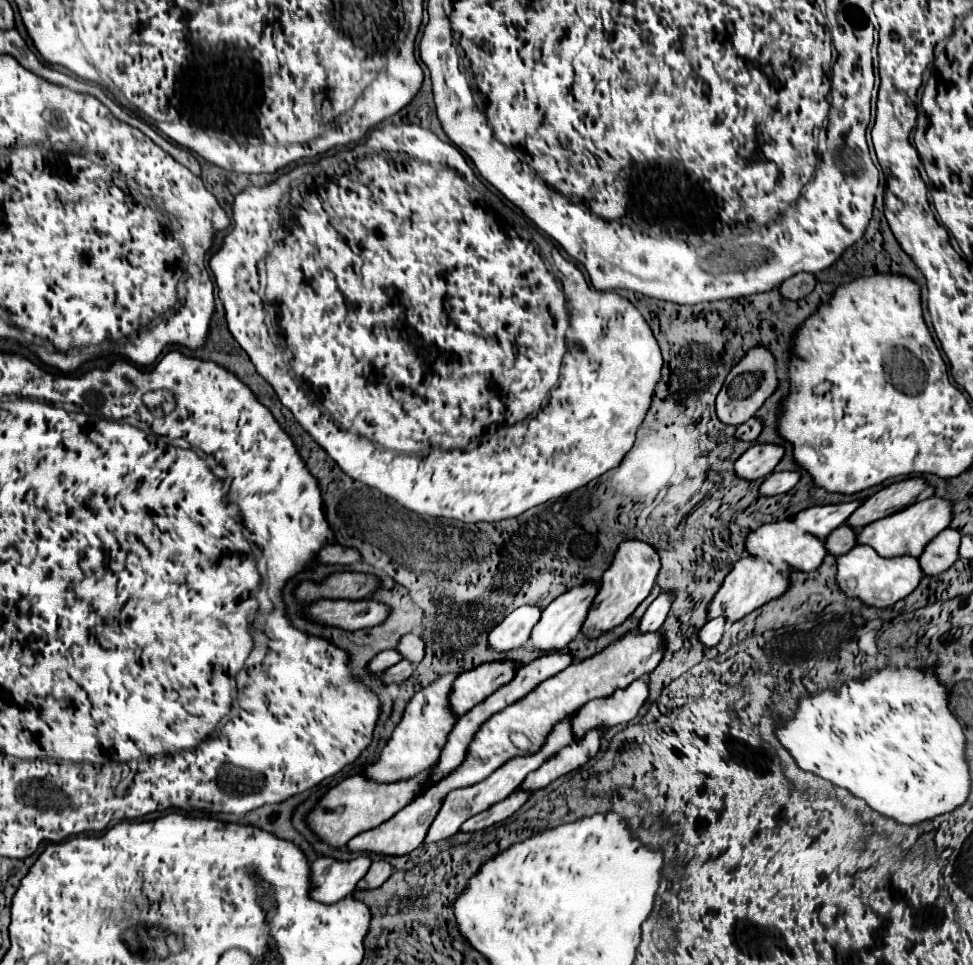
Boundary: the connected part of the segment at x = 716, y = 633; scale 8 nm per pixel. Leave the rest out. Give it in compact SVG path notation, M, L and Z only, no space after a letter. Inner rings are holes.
M718 616L714 620L708 620L702 630L700 630L700 642L706 646L706 648L712 648L720 642L722 634L726 630L726 618L724 616Z

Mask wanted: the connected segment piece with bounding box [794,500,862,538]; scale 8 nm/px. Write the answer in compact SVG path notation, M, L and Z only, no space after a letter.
M862 500L852 502L840 502L840 504L826 504L826 506L814 506L794 516L796 526L800 526L806 532L812 532L820 538L826 538L834 528L844 524L848 516L862 506Z

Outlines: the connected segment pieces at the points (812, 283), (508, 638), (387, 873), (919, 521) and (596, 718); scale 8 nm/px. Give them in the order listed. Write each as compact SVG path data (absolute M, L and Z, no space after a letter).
M800 272L792 278L788 278L782 286L780 286L780 292L782 296L790 298L790 300L800 300L804 296L808 296L812 290L816 288L816 278L814 274L808 274L808 272Z
M536 604L516 608L496 628L492 628L488 636L490 646L498 652L524 646L532 634L532 628L540 620L540 614L542 614L542 608Z
M378 860L372 864L372 868L368 870L368 874L364 876L364 880L358 884L360 888L376 888L382 886L394 872L394 866L388 860Z
M928 498L924 502L916 502L908 508L904 508L902 512L896 512L892 516L880 518L868 526L864 526L858 532L858 544L868 544L872 546L880 556L902 556L902 554L912 554L912 556L920 556L924 552L924 546L936 536L940 534L944 528L950 526L952 522L952 500L946 498Z
M642 676L624 690L614 690L614 694L606 698L596 698L584 704L572 720L574 738L580 740L588 730L596 726L610 728L616 724L630 722L638 714L642 704L648 700L648 688L648 676Z

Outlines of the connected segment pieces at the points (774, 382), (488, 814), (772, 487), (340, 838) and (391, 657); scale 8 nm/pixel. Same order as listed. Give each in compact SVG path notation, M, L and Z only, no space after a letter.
M756 346L750 348L748 354L730 370L726 376L726 382L716 398L716 414L724 424L734 424L740 426L746 420L750 420L762 404L778 390L778 368L776 368L776 358L766 346Z
M516 788L516 790L514 790L508 798L504 798L502 802L498 802L498 804L490 806L488 810L484 810L484 812L472 816L470 820L466 820L460 830L462 830L462 832L474 832L474 830L482 830L482 828L488 828L488 826L492 826L492 824L496 824L496 822L506 820L508 816L512 816L512 814L530 798L530 794L532 794L532 792L528 792L528 790L524 792L524 788Z
M792 470L792 472L774 472L764 480L764 484L760 486L760 492L766 494L766 496L782 494L782 492L788 492L790 488L794 488L798 480L800 480L800 472L796 472L796 470Z
M434 766L426 768L424 772L416 774L414 778L400 780L400 782L376 782L368 776L356 774L346 780L342 780L338 786L334 786L320 802L318 806L308 814L308 824L312 830L330 846L344 846L348 840L364 830L370 830L384 820L392 818L396 812L400 812L408 802L414 800L414 796L430 782L434 774Z
M390 648L390 650L380 652L380 654L372 660L370 670L374 670L374 672L382 672L384 668L390 668L390 666L394 666L394 664L400 662L400 660L402 660L402 654L398 654L398 650Z

